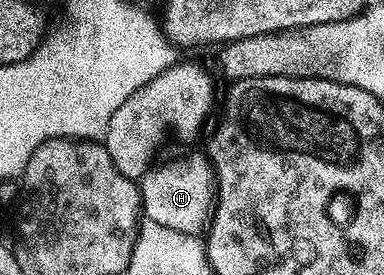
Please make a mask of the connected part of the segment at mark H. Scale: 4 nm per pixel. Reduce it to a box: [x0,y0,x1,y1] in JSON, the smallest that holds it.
[138,153,215,235]

